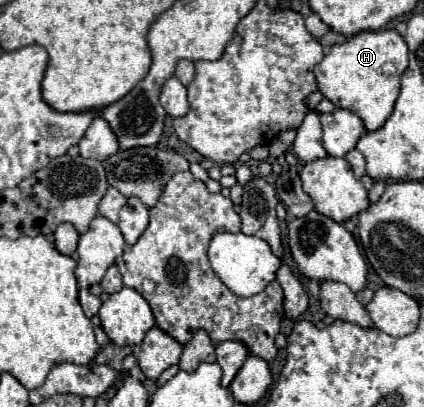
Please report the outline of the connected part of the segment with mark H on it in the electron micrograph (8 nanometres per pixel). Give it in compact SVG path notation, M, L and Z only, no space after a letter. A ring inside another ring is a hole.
M395 29L361 31L345 43L335 43L313 73L319 91L335 105L357 113L367 131L379 129L393 111L399 97L399 81L407 69L407 43Z

